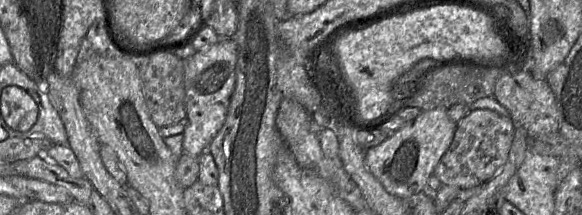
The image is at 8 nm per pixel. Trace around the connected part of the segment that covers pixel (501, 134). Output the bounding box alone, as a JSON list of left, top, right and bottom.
[435,110,516,189]

